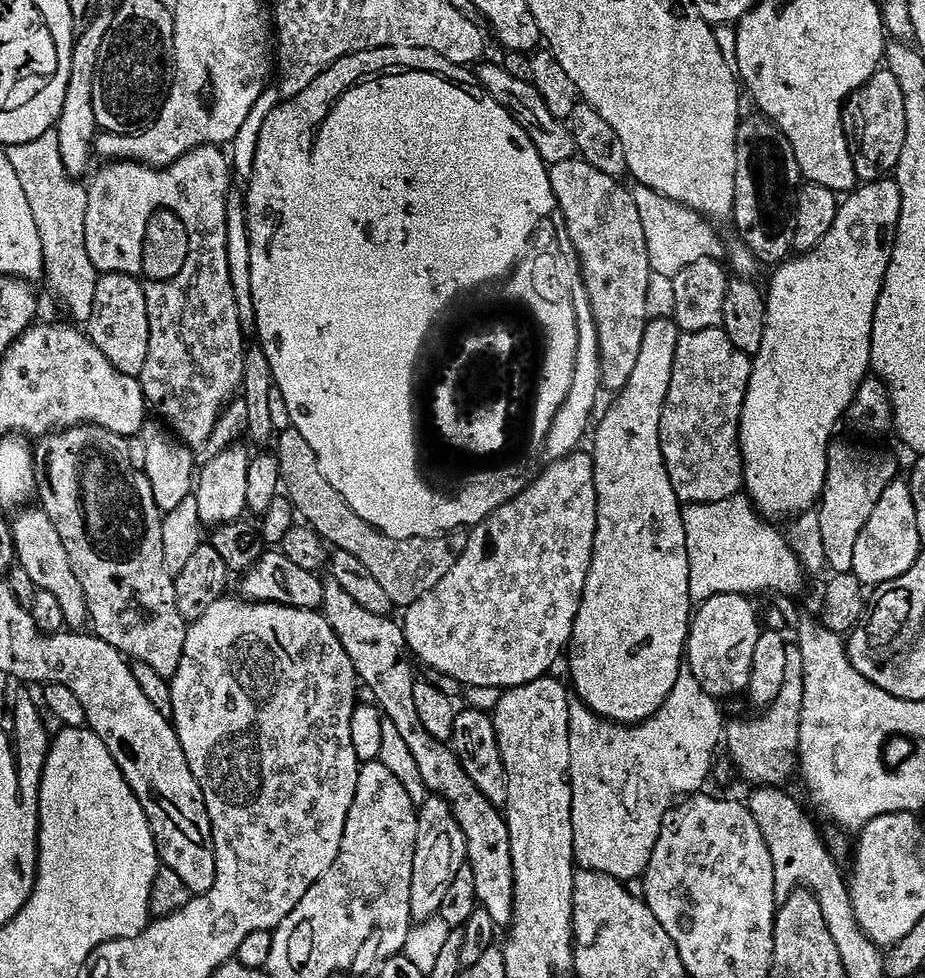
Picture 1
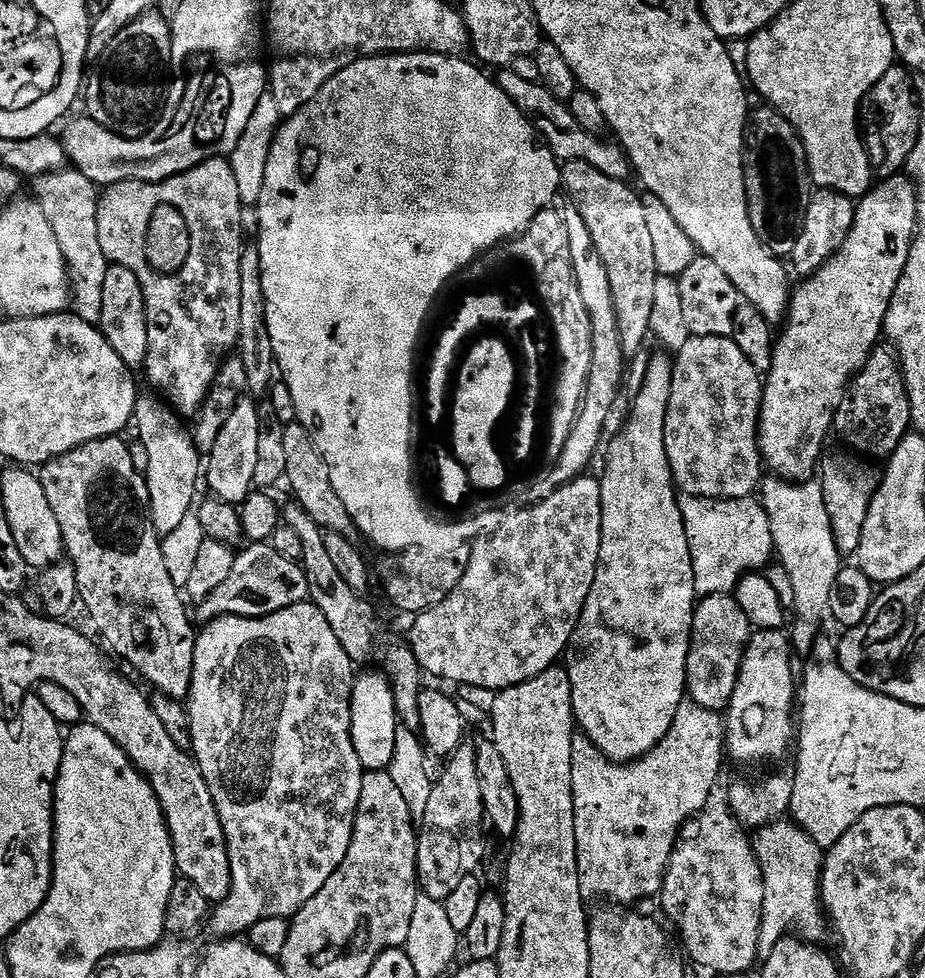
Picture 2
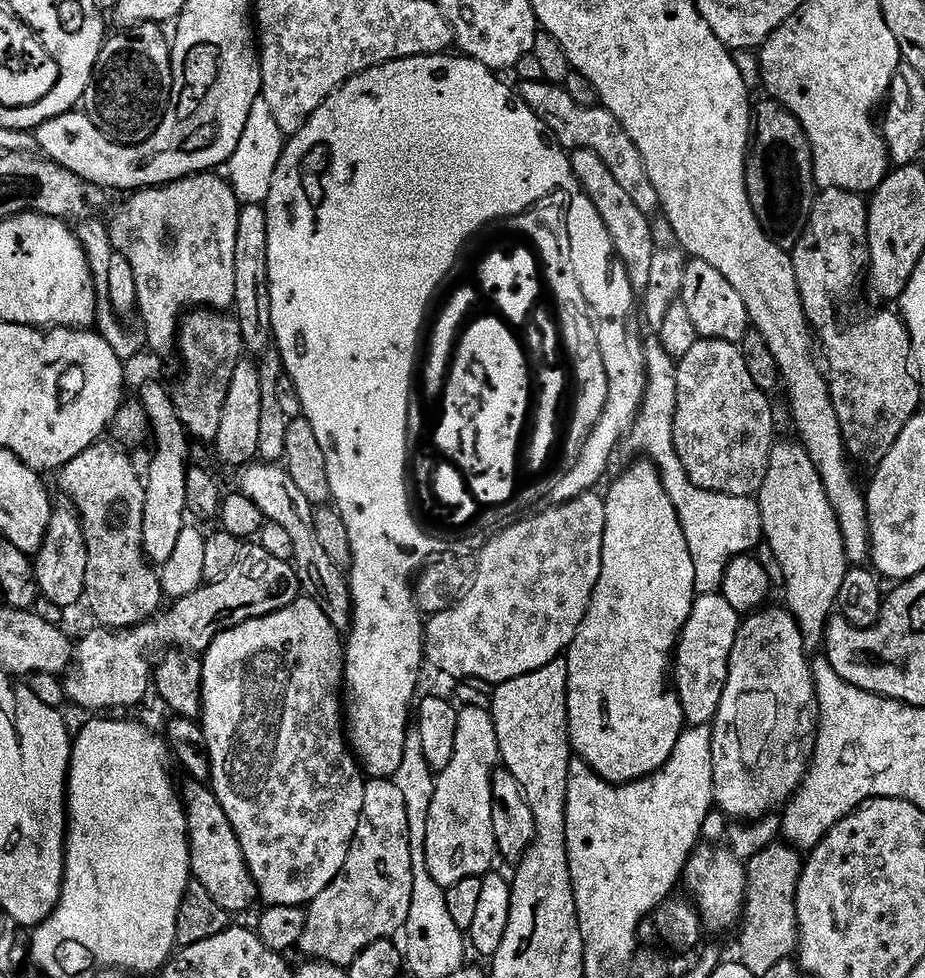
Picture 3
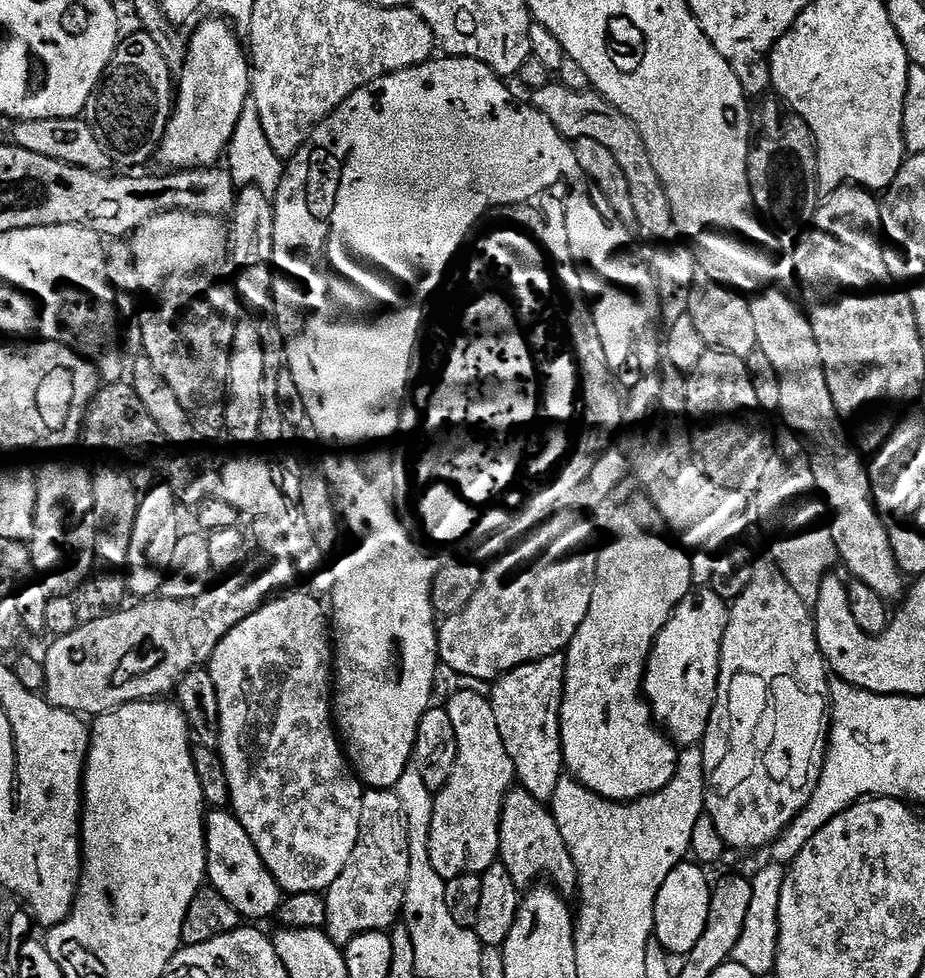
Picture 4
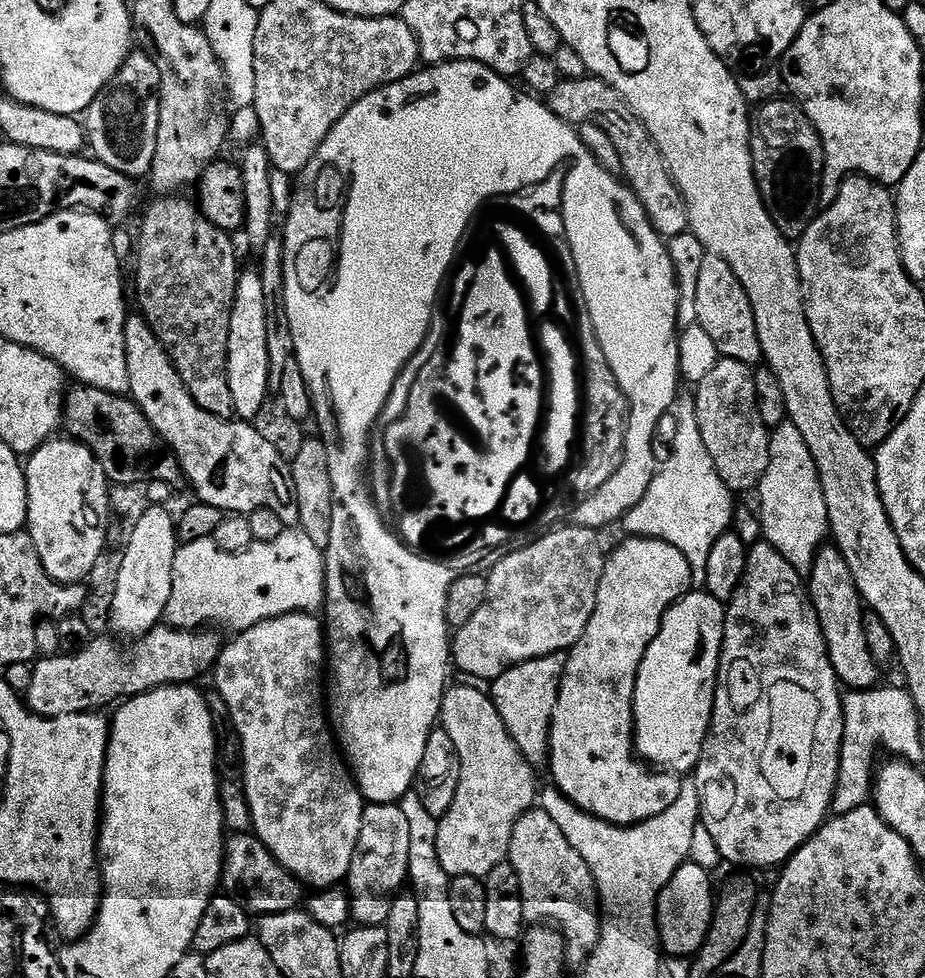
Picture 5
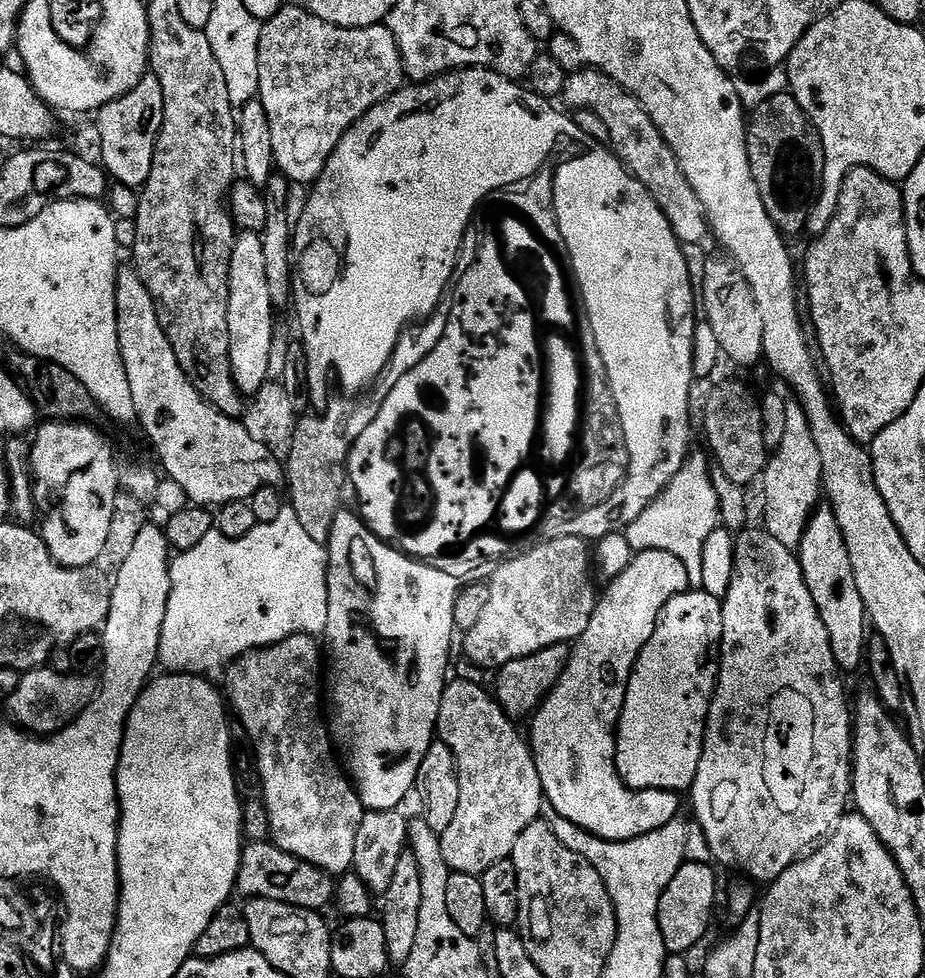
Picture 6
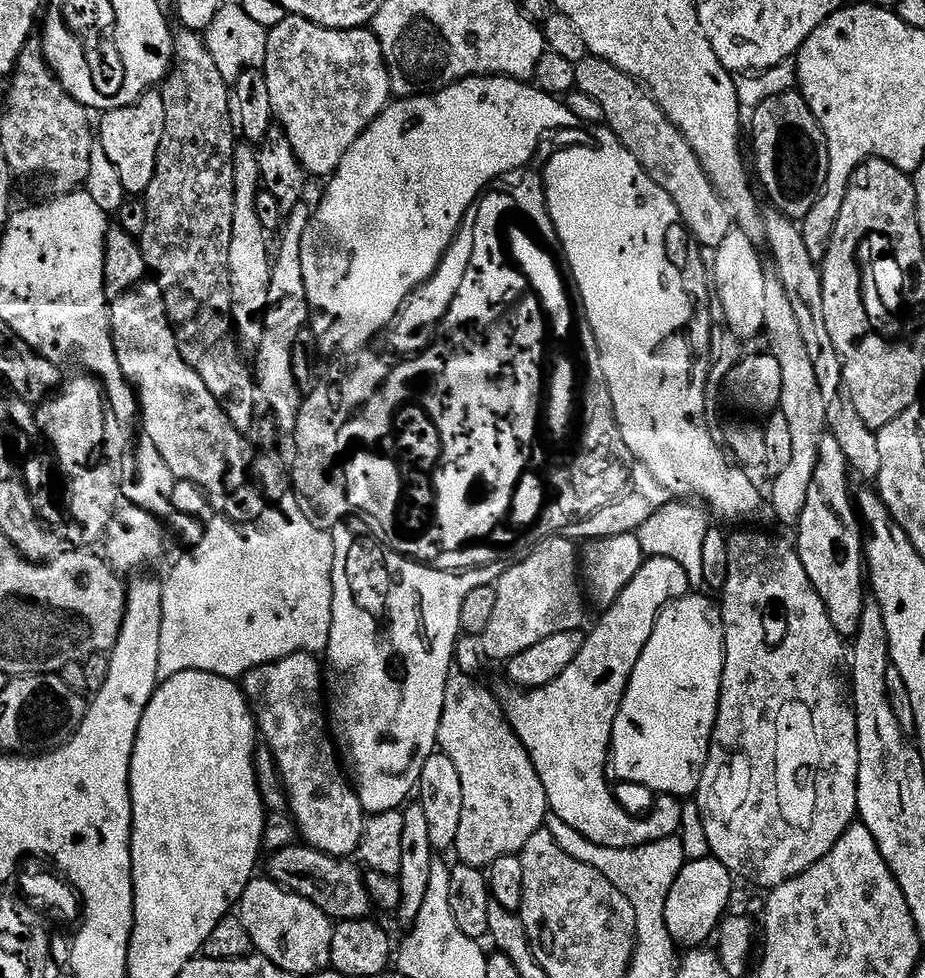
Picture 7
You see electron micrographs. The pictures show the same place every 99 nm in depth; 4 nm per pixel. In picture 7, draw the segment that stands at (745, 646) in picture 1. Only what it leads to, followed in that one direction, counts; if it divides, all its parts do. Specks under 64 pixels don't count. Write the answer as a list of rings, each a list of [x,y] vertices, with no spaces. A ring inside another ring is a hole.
[[[689,594],[672,600],[661,611],[658,622],[654,626],[654,634],[650,634],[650,642],[646,642],[646,650],[638,658],[638,662],[632,671],[632,677],[628,683],[628,689],[624,692],[624,700],[614,722],[612,731],[612,746],[610,749],[610,768],[616,771],[628,784],[637,784],[640,788],[649,788],[652,794],[663,794],[677,798],[692,798],[700,791],[702,774],[708,761],[708,751],[712,745],[712,732],[716,729],[716,715],[720,709],[720,687],[724,677],[724,618],[721,609],[712,600],[700,596],[704,594]]]

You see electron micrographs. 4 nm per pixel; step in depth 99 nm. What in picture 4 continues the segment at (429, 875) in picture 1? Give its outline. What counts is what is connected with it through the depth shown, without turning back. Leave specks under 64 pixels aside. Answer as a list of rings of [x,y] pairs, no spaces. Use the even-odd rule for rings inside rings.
[[[464,688],[446,701],[454,734],[458,734],[458,758],[454,774],[442,791],[435,793],[434,818],[430,822],[430,842],[440,846],[448,840],[448,832],[457,832],[456,840],[469,848],[476,857],[460,860],[454,869],[458,876],[475,876],[488,869],[490,860],[500,854],[500,819],[502,806],[509,792],[517,783],[514,762],[502,746],[502,734],[498,734],[498,721],[494,718],[492,701],[480,692]]]

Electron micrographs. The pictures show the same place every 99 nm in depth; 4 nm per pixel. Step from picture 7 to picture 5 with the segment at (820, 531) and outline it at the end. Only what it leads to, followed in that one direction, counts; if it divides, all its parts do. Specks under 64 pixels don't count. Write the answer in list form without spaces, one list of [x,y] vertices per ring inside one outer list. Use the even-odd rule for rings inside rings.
[[[835,546],[821,548],[816,556],[810,575],[806,580],[806,591],[812,598],[812,605],[822,626],[824,641],[830,654],[830,662],[836,671],[836,679],[841,685],[852,690],[870,688],[877,683],[878,665],[866,646],[864,633],[864,613],[860,592],[854,578]]]

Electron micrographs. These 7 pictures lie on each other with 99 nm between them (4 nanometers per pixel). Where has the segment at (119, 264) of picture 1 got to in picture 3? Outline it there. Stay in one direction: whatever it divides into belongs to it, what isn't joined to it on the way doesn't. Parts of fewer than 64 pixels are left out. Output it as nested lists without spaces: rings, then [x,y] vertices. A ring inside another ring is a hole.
[[[215,171],[199,172],[196,176],[187,176],[181,180],[176,180],[172,184],[165,184],[159,188],[142,188],[127,197],[128,200],[120,208],[120,213],[110,221],[110,231],[112,246],[115,251],[122,253],[126,261],[130,262],[130,267],[134,270],[135,285],[137,286],[138,317],[142,323],[144,338],[146,341],[147,351],[157,352],[160,356],[168,356],[177,351],[178,333],[183,310],[228,310],[233,307],[235,302],[235,246],[237,245],[238,220],[241,210],[241,202],[232,189],[232,185],[223,175]]]

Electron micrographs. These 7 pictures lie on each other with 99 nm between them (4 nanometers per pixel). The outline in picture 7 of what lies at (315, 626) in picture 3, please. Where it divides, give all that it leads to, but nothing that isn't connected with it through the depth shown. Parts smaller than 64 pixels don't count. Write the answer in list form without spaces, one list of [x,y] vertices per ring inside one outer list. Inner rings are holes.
[[[310,652],[290,654],[278,662],[270,662],[247,672],[242,677],[242,687],[256,718],[259,735],[263,743],[264,740],[268,743],[268,748],[276,759],[275,771],[282,778],[284,791],[288,793],[288,812],[296,822],[299,839],[309,848],[316,848],[331,856],[348,858],[360,847],[366,813],[355,787],[350,783],[338,759],[336,745],[330,735],[326,708],[322,703],[320,664],[316,660],[319,659]]]

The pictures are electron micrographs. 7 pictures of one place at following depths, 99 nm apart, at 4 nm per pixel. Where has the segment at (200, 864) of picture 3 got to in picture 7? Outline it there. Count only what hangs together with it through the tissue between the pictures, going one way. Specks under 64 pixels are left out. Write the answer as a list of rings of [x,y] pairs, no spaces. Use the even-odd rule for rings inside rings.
[[[300,842],[292,844],[289,848],[279,848],[267,858],[267,879],[314,902],[314,906],[318,906],[318,910],[322,910],[333,921],[363,920],[371,913],[368,911],[373,911],[372,899],[368,897],[364,885],[364,872],[356,869],[351,864],[351,859],[331,856]]]

